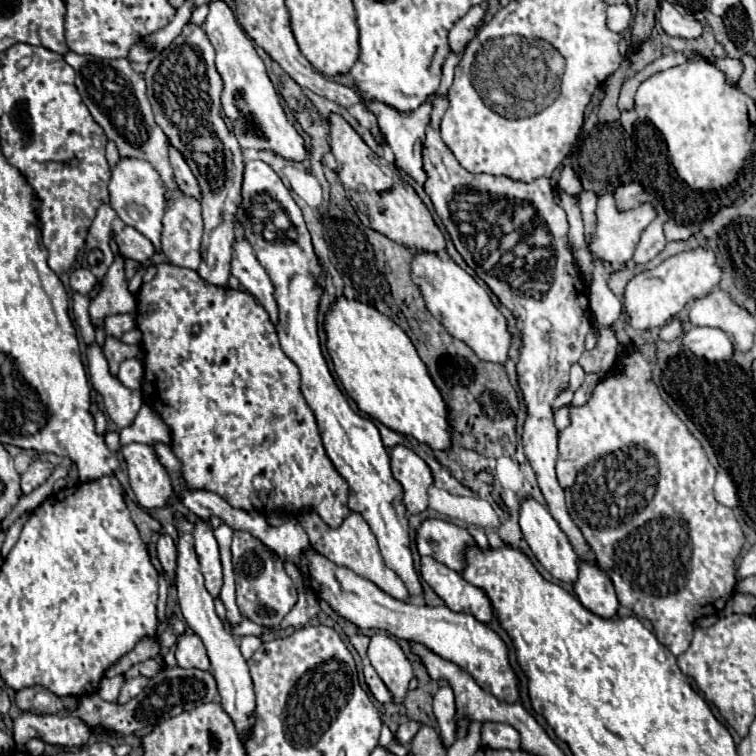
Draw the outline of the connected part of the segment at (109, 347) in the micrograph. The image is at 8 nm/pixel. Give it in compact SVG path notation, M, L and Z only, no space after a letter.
M107 337L105 347L103 347L103 355L109 361L109 373L113 377L117 377L117 371L119 371L121 361L131 359L131 357L137 357L137 351L139 351L137 345L127 345L127 343L115 341L113 337Z

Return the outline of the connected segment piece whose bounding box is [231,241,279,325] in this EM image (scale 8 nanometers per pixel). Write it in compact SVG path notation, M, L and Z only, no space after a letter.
M235 241L235 257L231 261L231 273L239 279L239 283L263 305L269 313L273 325L279 323L279 307L275 301L275 287L267 275L267 271L257 261L251 245L247 241Z

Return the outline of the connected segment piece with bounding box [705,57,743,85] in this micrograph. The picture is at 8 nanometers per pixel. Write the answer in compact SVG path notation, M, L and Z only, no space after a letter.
M705 57L711 65L715 65L719 71L725 73L725 79L729 85L737 85L741 73L743 73L743 63L739 59L729 59L729 57L723 57L723 59L717 59L717 57Z

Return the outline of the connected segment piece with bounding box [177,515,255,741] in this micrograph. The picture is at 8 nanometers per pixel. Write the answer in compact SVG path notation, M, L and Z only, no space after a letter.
M177 515L177 527L179 527L179 533L181 533L181 537L177 541L177 549L179 549L179 557L177 557L179 607L181 607L181 613L185 615L187 625L201 637L201 641L203 641L203 645L207 649L207 655L209 655L209 661L211 661L211 669L213 669L213 677L215 677L217 687L219 687L221 705L231 715L231 719L235 721L239 737L245 741L247 733L251 729L251 709L255 709L255 693L253 693L253 685L251 685L249 667L247 667L247 661L243 659L243 655L239 651L239 645L225 631L223 621L217 617L215 605L213 605L213 597L205 589L203 575L199 571L199 563L197 563L197 555L195 555L195 547L193 547L193 541L191 541L193 523L187 521L183 515Z

